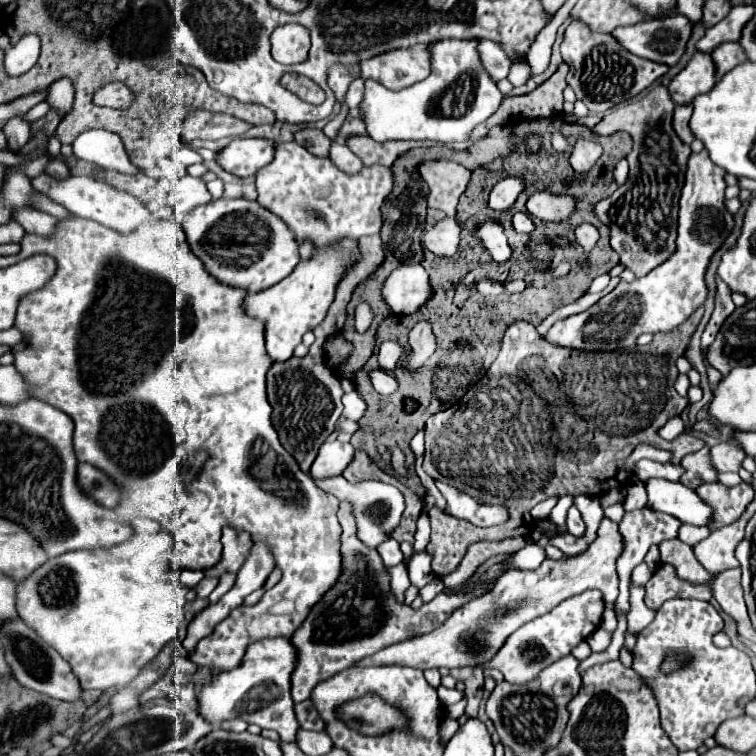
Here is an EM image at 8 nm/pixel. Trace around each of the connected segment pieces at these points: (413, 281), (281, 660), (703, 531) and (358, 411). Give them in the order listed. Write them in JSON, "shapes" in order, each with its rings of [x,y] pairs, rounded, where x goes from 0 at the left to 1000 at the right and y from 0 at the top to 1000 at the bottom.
{"shapes":[[[[529,351],[505,380],[505,393],[524,417],[545,417],[569,393],[569,366],[558,351]]],[[[352,843],[328,853],[320,877],[307,888],[294,888],[283,903],[267,909],[262,940],[280,959],[291,959],[299,951],[320,951],[325,956],[339,956],[347,964],[362,964],[370,980],[392,983],[392,970],[397,964],[389,930],[384,922],[384,888],[394,872],[392,856],[384,843]]],[[[902,693],[897,704],[897,713],[917,724],[922,717],[937,710],[940,702],[935,697],[922,697],[913,693]]],[[[474,519],[456,520],[452,525],[455,542],[451,552],[466,557],[475,557],[484,542],[484,533]]]]}

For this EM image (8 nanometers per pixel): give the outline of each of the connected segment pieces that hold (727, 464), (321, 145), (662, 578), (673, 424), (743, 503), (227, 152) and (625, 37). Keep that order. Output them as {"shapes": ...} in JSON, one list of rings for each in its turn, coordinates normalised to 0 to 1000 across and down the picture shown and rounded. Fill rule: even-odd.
{"shapes":[[[[963,583],[963,586],[950,586],[947,591],[942,591],[939,604],[942,604],[942,615],[947,618],[947,623],[960,626],[960,623],[976,623],[987,599]]],[[[402,171],[394,173],[389,181],[392,189],[405,194],[410,202],[421,208],[434,208],[434,181],[423,171]]],[[[873,747],[873,753],[862,761],[862,766],[854,774],[854,800],[860,806],[876,803],[878,795],[892,790],[923,790],[931,795],[942,792],[942,782],[937,774],[915,774],[910,769],[902,769],[894,763],[892,750]]],[[[899,552],[894,554],[886,554],[876,567],[873,567],[873,578],[881,581],[881,583],[892,583],[897,575],[905,573],[905,560]]],[[[929,639],[921,652],[939,668],[944,671],[947,679],[947,689],[944,689],[944,700],[958,697],[963,692],[971,692],[974,687],[979,687],[979,681],[984,679],[984,673],[989,671],[989,665],[997,657],[997,649],[989,639],[979,639],[974,644],[960,644],[955,639]]],[[[310,184],[288,202],[288,216],[312,234],[333,234],[362,210],[362,197],[365,189],[360,184]]],[[[894,17],[894,20],[881,22],[881,25],[860,25],[860,28],[849,28],[849,30],[841,30],[841,33],[817,36],[810,44],[820,54],[820,60],[825,60],[833,70],[889,89],[899,81],[899,75],[907,67],[907,57],[915,46],[915,36],[918,36],[918,30],[907,20]]]]}

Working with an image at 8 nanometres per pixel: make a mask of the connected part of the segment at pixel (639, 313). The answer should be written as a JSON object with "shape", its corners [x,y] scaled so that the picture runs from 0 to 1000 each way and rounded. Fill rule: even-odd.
{"shape":[[[934,200],[915,202],[910,210],[907,239],[899,258],[899,298],[894,335],[854,366],[836,374],[817,374],[812,385],[796,393],[786,406],[772,414],[757,417],[733,427],[722,448],[772,464],[815,464],[841,456],[849,440],[881,440],[902,430],[937,393],[931,372],[942,337],[955,327],[958,316],[971,303],[971,287],[958,271],[960,224],[944,218]]]}

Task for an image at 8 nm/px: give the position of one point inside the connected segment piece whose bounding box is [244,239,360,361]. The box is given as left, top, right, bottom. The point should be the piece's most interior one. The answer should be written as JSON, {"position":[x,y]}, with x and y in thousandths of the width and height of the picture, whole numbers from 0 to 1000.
{"position":[393,402]}

